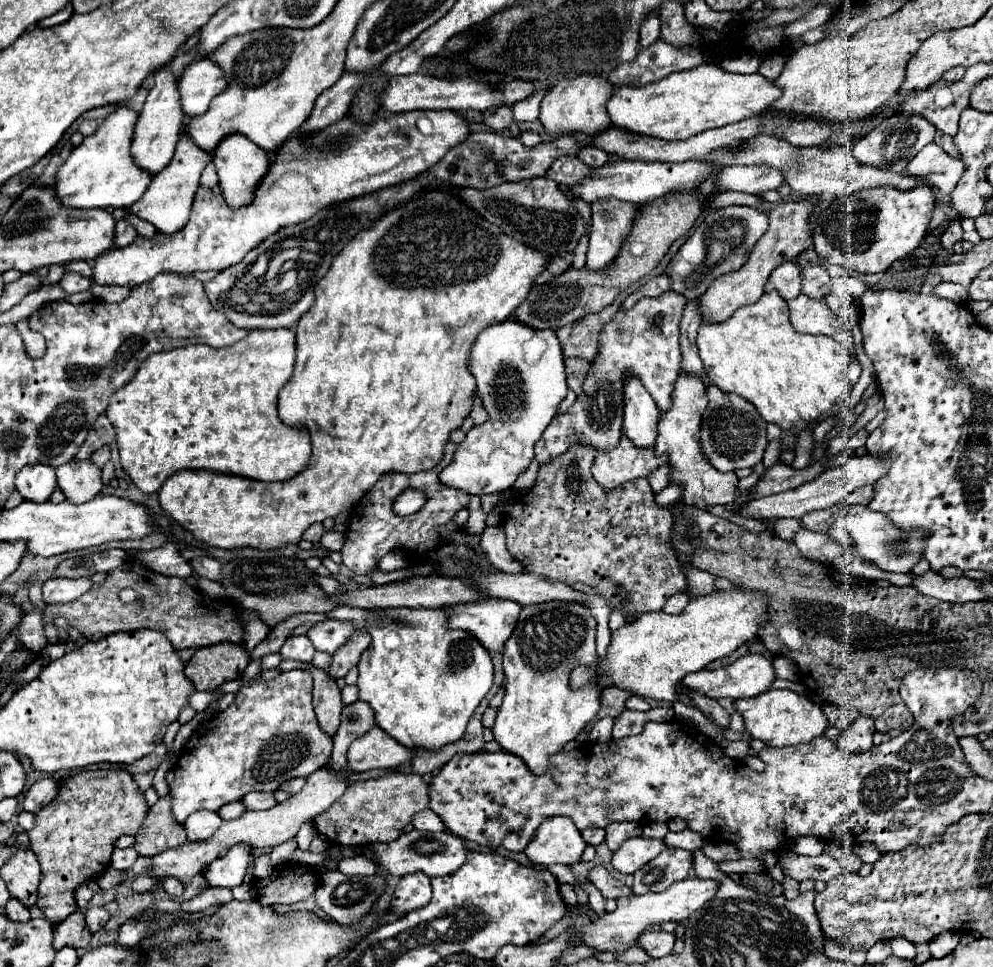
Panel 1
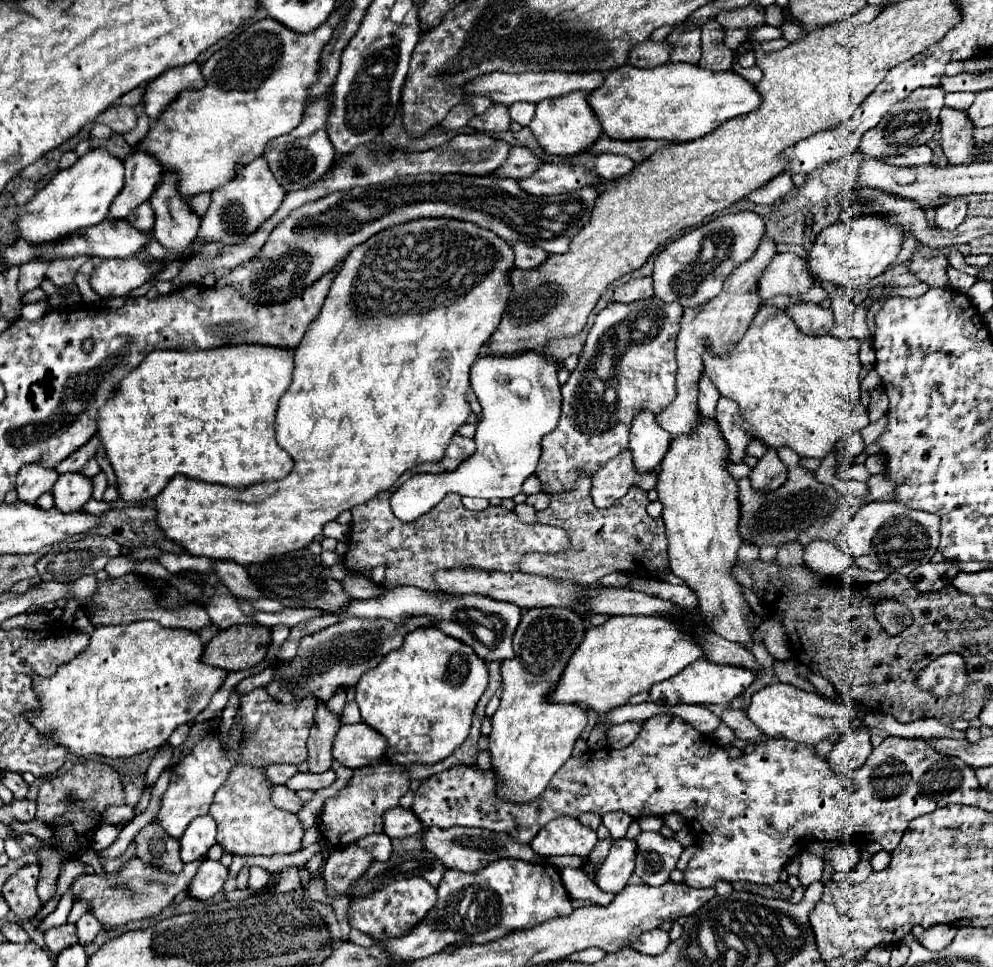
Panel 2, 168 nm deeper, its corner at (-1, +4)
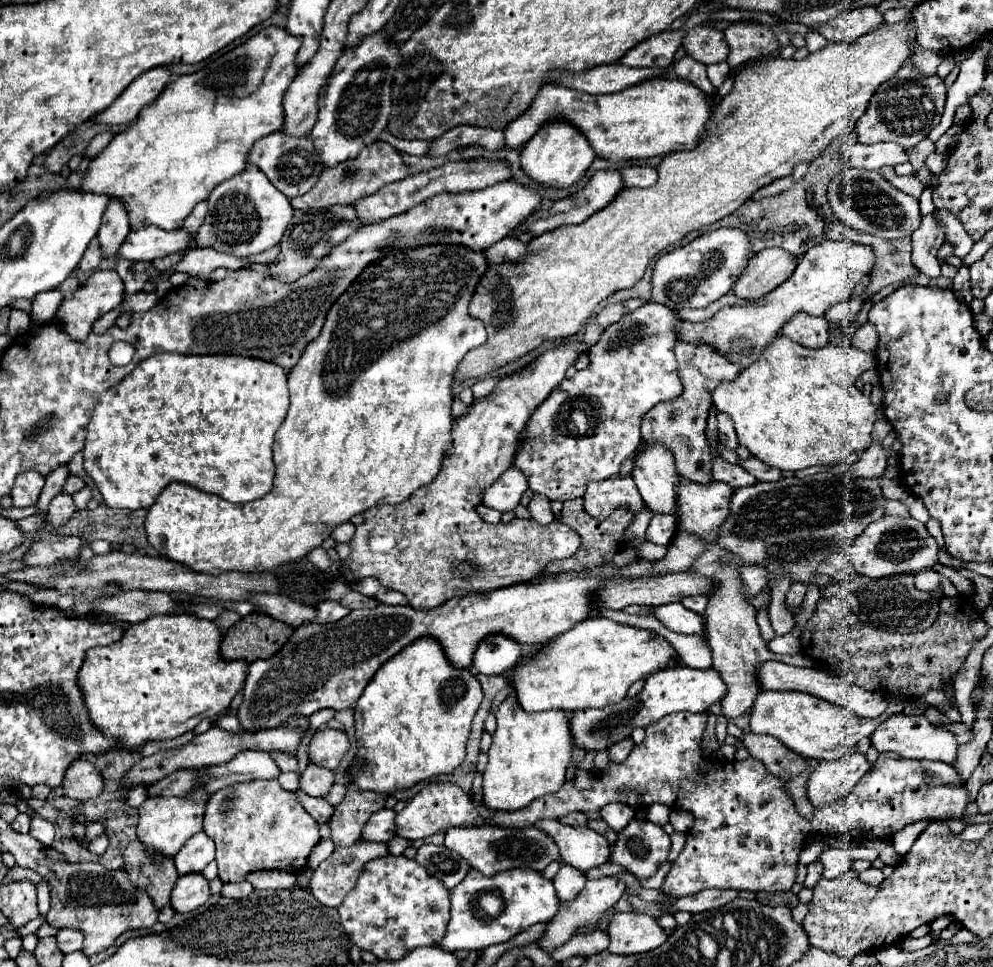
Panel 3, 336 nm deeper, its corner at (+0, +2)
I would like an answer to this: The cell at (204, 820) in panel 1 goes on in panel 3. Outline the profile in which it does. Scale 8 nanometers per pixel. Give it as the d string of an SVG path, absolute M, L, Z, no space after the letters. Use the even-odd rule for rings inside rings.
M204 832L194 834L174 856L178 874L202 872L212 860L214 860L214 840L210 840L210 836Z

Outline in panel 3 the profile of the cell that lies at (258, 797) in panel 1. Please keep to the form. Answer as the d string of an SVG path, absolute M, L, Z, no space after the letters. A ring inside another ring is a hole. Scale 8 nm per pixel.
M302 790L296 792L296 798L298 798L298 802L302 804L302 808L304 808L316 822L320 822L320 824L324 824L326 818L330 818L330 814L332 814L332 810L334 810L324 798L312 798L312 796L304 794Z

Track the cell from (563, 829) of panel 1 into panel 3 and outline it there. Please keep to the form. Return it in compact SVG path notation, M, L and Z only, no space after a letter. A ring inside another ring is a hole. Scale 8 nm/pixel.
M542 820L536 824L536 828L554 838L560 858L578 870L590 870L608 862L610 858L610 844L606 838L588 826L580 828L562 824L558 820Z

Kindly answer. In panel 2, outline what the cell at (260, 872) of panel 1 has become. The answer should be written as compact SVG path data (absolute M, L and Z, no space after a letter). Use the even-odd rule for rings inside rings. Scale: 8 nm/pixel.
M253 866L253 868L251 868L251 872L249 872L247 890L251 890L251 892L259 892L259 890L267 884L267 880L269 880L269 872L267 872L267 870L263 870L263 868Z

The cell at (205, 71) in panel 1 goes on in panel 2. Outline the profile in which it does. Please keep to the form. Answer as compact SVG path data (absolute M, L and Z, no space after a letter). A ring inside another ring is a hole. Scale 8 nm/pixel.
M197 62L165 70L163 74L147 82L143 90L143 108L147 118L155 120L177 98L181 90L199 90L199 88L203 88L203 76Z

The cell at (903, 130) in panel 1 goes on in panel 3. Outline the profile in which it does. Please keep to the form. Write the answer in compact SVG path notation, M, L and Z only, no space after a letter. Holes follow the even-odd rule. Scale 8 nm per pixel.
M908 62L908 66L904 66L902 70L898 70L898 74L894 74L894 82L890 82L888 88L882 88L882 92L878 90L878 94L874 94L874 98L870 100L866 114L858 120L856 126L858 140L862 144L894 142L902 148L916 146L940 122L944 102L946 102L944 80L938 74L924 76ZM910 70L914 70L914 74L910 74Z

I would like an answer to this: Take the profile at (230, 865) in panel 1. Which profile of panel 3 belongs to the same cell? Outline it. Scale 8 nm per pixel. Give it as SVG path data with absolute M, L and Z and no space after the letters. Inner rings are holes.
M190 872L180 876L172 890L172 908L176 912L192 912L210 898L208 880L200 872Z

